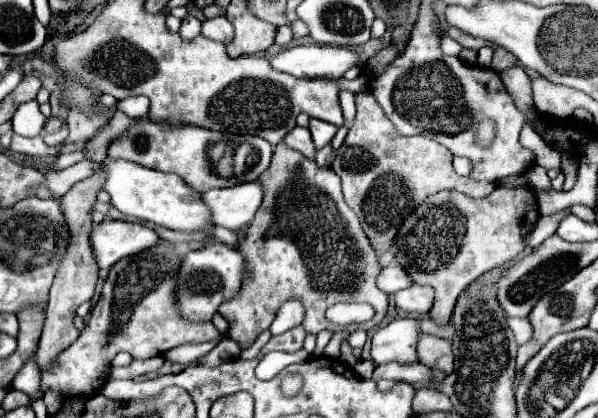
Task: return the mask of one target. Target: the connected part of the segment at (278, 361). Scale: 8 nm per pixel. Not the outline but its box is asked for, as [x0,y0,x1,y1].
[255,350,308,380]

